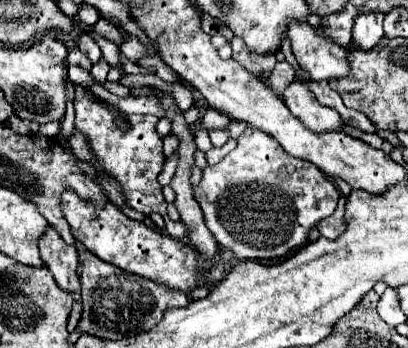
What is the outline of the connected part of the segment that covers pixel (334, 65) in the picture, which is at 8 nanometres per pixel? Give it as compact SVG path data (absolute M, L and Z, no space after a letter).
M291 21L287 31L293 55L311 79L329 81L349 73L345 47L335 45L335 41L327 41L327 37L319 37L319 33L303 21Z

